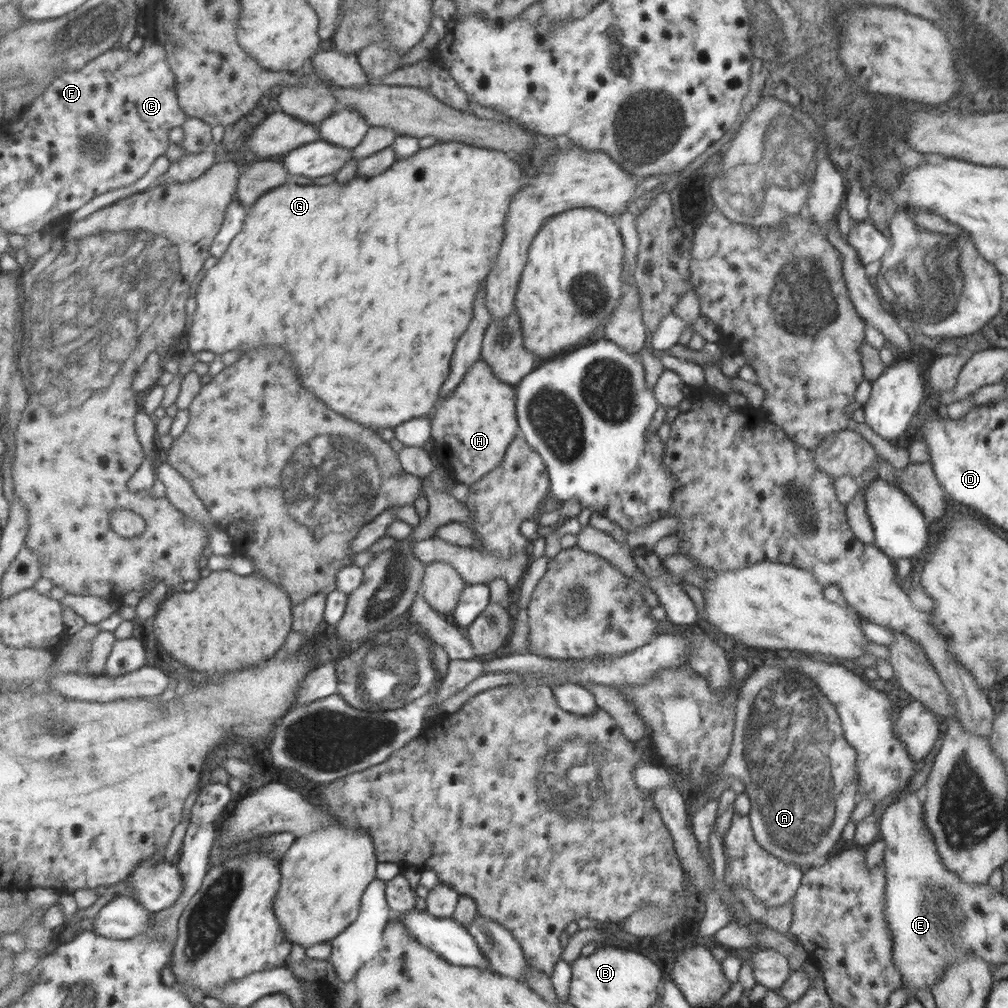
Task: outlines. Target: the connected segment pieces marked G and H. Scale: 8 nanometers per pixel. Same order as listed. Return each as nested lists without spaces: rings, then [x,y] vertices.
[[[442,141],[433,146],[417,151],[409,158],[399,159],[395,164],[373,178],[355,178],[346,183],[328,185],[296,185],[286,182],[269,192],[248,207],[248,213],[242,232],[231,242],[227,254],[218,257],[218,261],[197,285],[196,310],[193,323],[187,331],[187,348],[193,353],[209,350],[225,354],[227,350],[247,352],[261,344],[281,344],[295,356],[295,366],[299,368],[299,378],[303,384],[313,388],[313,392],[323,398],[333,410],[381,431],[385,427],[395,430],[399,425],[419,416],[429,414],[429,410],[439,400],[439,390],[445,384],[451,372],[451,358],[455,336],[457,342],[467,332],[473,320],[475,298],[481,290],[481,284],[491,274],[499,248],[505,238],[505,222],[515,200],[517,192],[523,190],[530,180],[523,180],[525,172],[515,162],[512,155],[505,151],[488,149],[467,144],[466,142]]]
[[[482,358],[454,392],[445,397],[442,408],[432,419],[432,436],[450,454],[451,462],[443,464],[453,470],[457,482],[475,484],[503,464],[507,449],[520,432],[517,400],[516,387],[499,379],[490,363]]]

